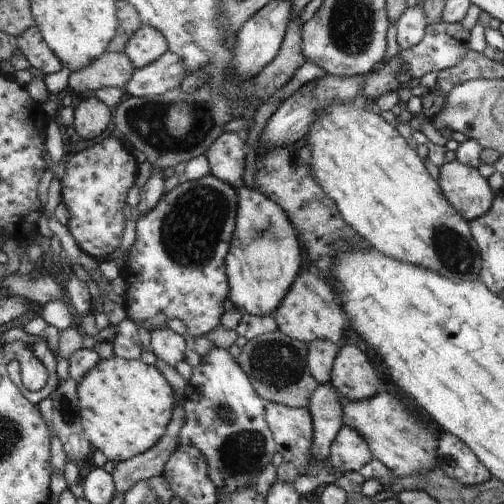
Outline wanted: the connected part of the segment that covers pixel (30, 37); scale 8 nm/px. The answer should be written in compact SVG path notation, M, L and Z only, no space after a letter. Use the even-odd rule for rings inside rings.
M31 27L18 39L18 49L30 66L35 67L45 76L63 70L62 59L55 54L54 50L51 50L39 27Z

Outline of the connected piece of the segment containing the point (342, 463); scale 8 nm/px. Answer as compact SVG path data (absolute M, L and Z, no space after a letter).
M341 426L329 446L326 460L327 474L357 473L358 470L372 459L365 440L351 428Z

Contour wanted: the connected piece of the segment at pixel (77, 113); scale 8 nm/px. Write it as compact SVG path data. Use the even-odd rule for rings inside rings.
M93 94L86 95L84 100L75 104L70 113L74 119L74 130L86 144L94 142L114 122L113 110Z

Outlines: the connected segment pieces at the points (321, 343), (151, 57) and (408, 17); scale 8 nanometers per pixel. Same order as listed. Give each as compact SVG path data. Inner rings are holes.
M311 340L306 343L305 364L309 374L318 382L329 383L329 376L333 360L338 353L335 344L327 340Z
M143 25L129 41L125 53L129 55L136 69L142 69L157 62L168 51L167 38L159 30Z
M421 6L405 7L394 24L398 48L405 50L421 42L427 27Z

